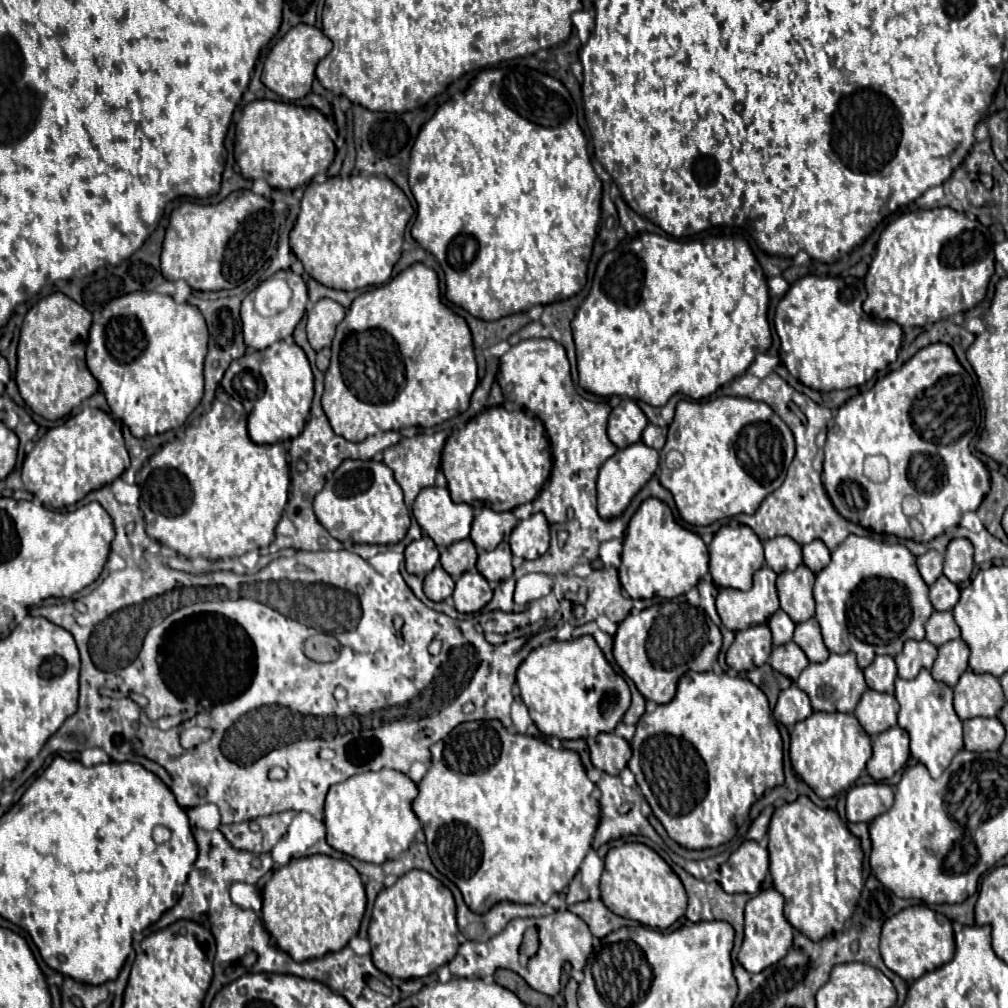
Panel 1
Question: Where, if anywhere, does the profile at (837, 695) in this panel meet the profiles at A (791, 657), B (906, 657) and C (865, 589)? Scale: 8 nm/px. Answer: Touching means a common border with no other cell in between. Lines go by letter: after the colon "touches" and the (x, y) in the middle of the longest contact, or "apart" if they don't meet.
A: touches (802, 672)
B: apart
C: touches (848, 652)

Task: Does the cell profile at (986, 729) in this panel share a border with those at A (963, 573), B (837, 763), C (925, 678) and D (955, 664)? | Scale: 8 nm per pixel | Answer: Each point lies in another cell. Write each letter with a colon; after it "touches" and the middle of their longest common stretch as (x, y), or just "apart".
A: apart
B: apart
C: touches (963, 735)
D: apart

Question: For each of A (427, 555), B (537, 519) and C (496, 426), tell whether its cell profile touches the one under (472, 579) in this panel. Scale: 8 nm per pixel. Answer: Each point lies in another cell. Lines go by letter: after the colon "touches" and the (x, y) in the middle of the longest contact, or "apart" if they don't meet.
A: apart
B: apart
C: apart

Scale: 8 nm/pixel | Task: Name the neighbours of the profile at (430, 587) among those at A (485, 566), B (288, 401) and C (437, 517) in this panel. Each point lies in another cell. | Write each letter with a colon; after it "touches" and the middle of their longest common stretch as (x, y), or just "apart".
A: apart
B: apart
C: apart

